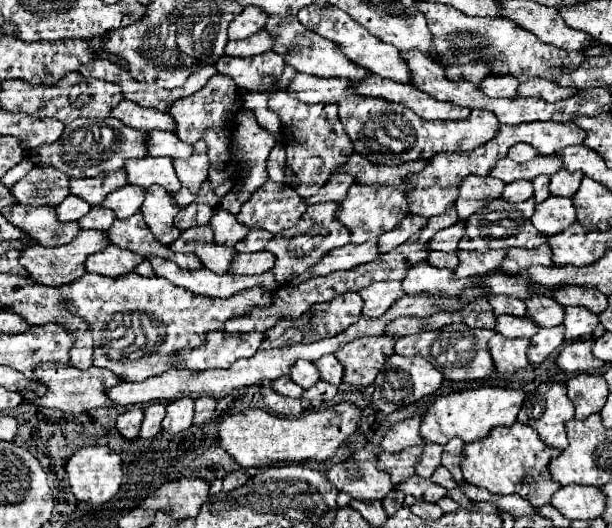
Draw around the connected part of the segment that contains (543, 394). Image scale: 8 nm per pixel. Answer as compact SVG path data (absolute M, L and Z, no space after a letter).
M540 383L526 395L518 421L530 425L554 449L566 449L566 421L574 419L574 403L566 395L564 383Z

